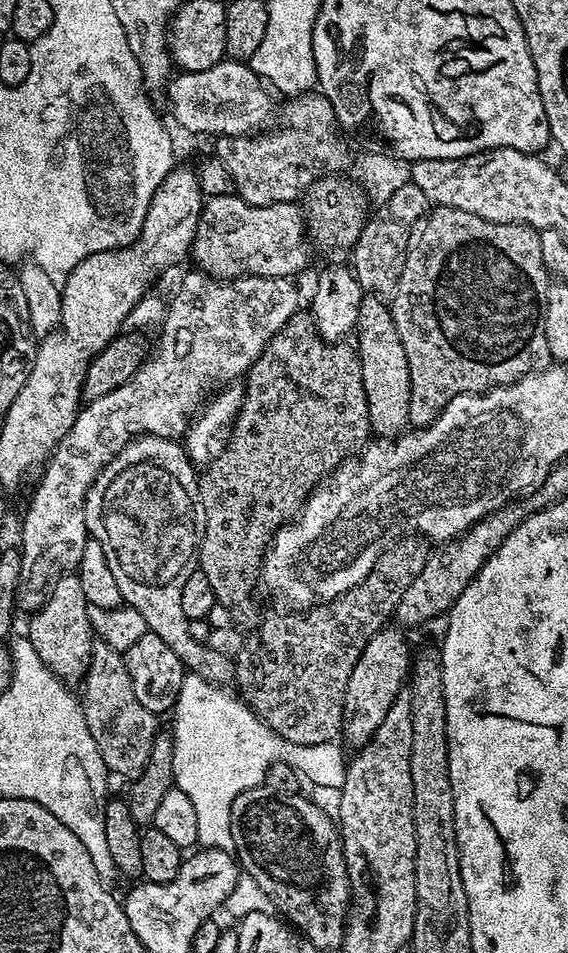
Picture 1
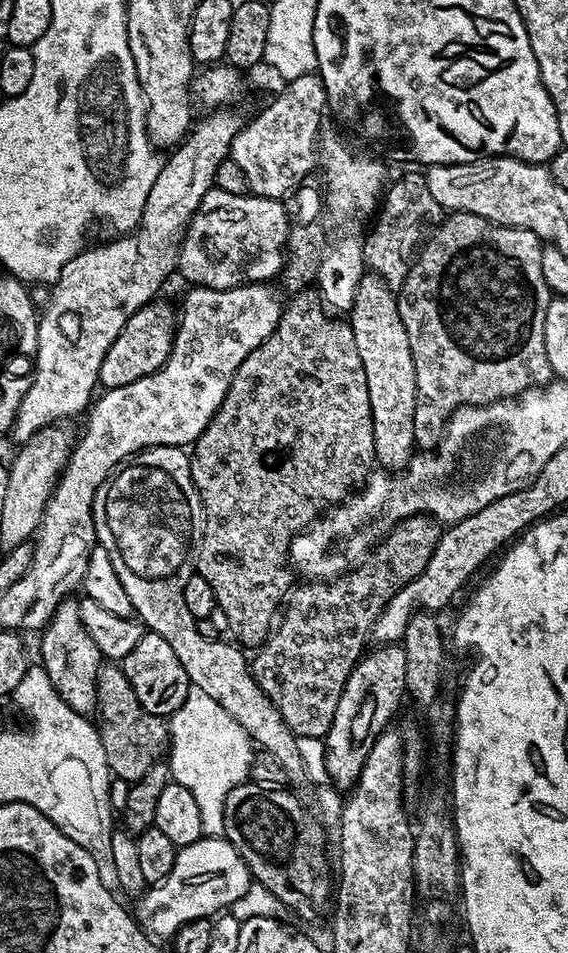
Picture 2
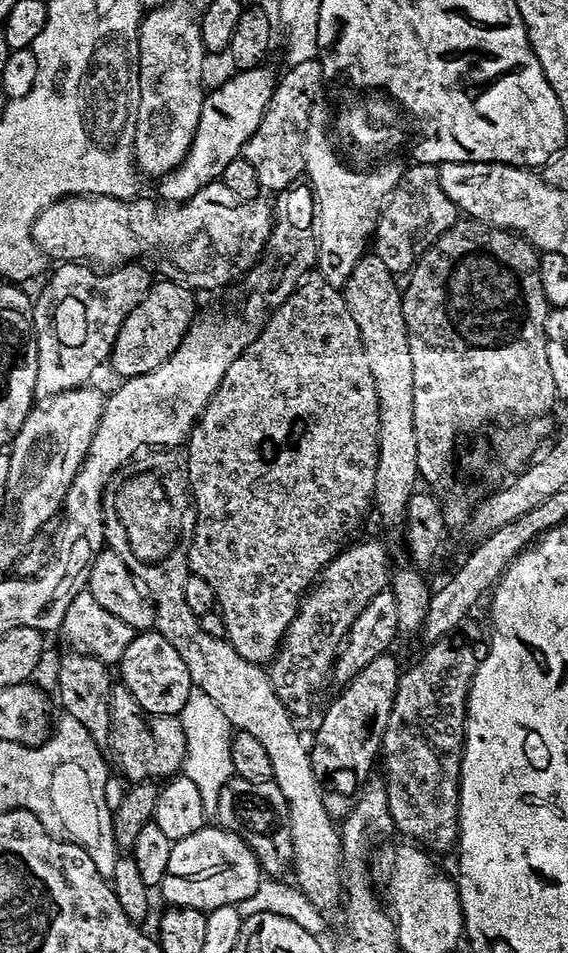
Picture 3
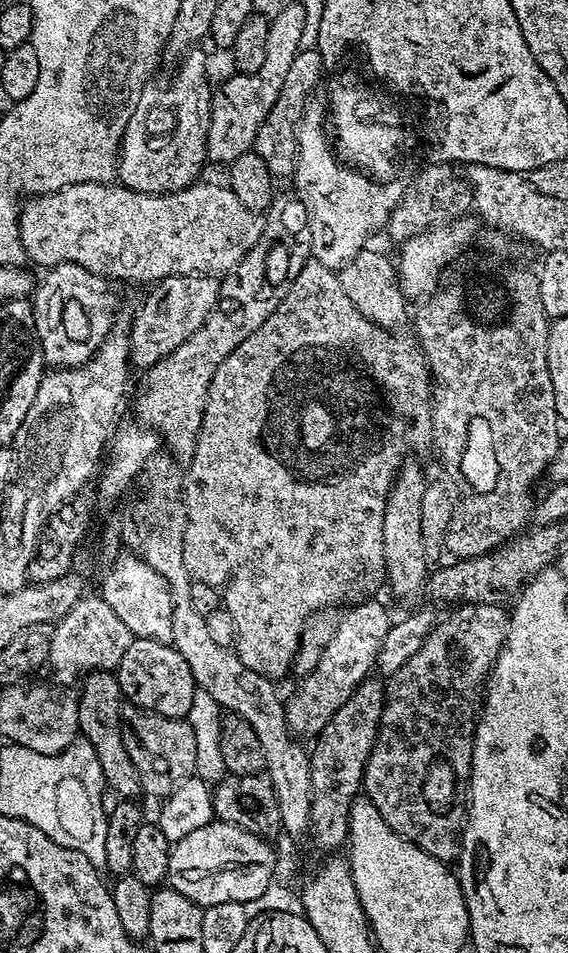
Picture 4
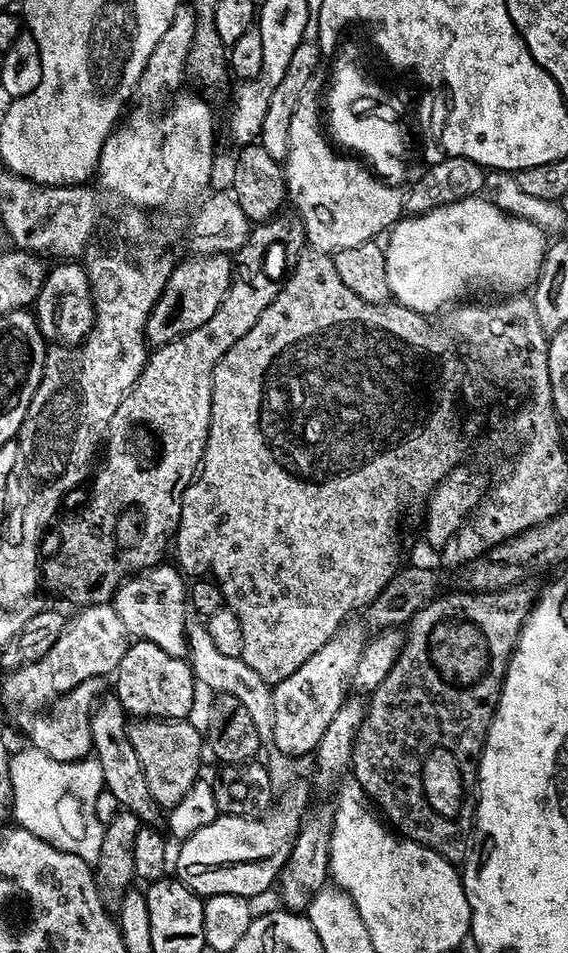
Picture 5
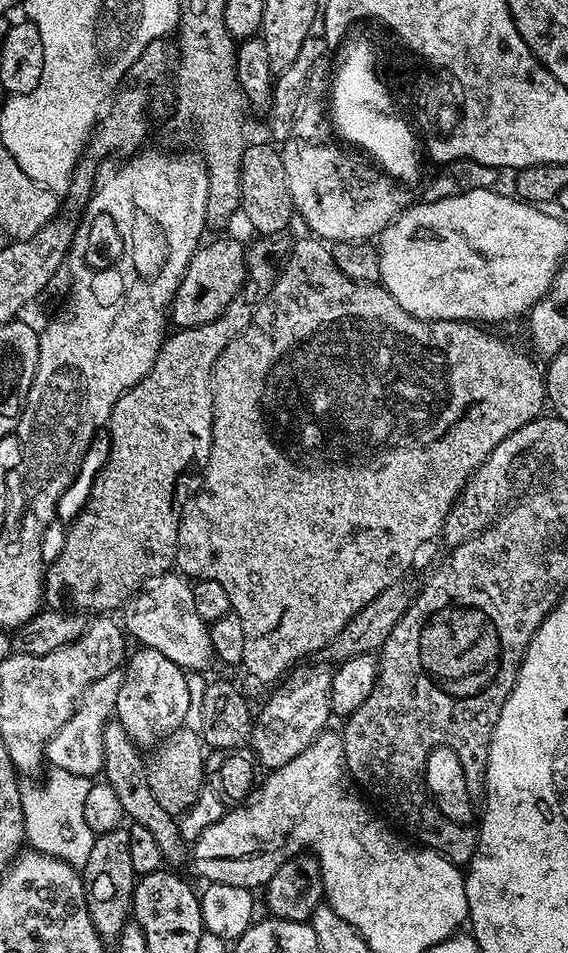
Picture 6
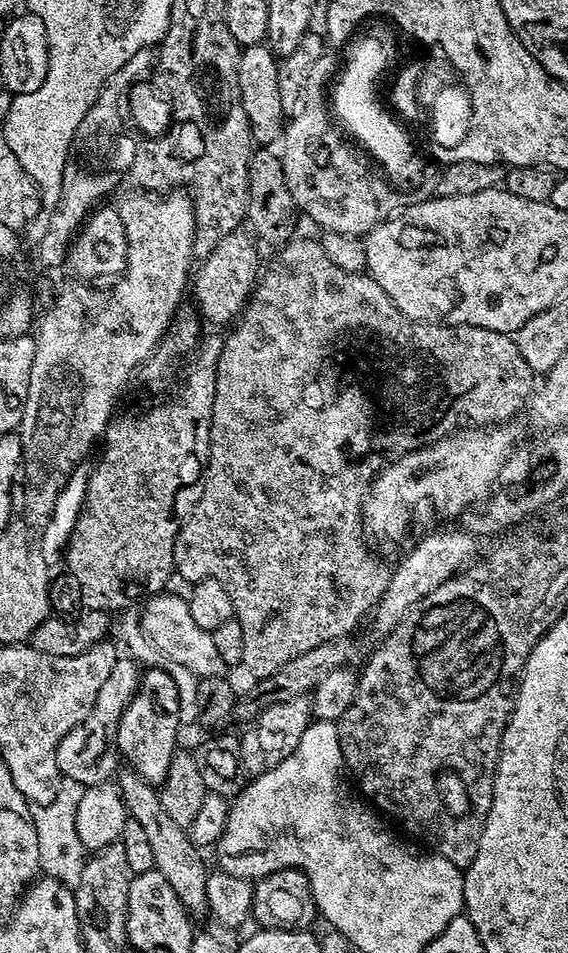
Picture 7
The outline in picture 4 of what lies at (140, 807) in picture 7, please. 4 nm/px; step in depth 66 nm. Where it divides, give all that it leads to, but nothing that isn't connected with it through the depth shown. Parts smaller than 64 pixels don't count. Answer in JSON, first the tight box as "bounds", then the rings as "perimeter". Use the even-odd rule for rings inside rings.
{"bounds":[79,671,142,798],"perimeter":[[[115,671],[89,672],[83,677],[79,688],[79,735],[88,740],[90,746],[94,746],[94,754],[98,754],[98,766],[102,766],[102,778],[106,787],[116,791],[121,798],[139,797],[138,794],[141,795],[142,792],[140,775],[126,750],[122,697],[120,695],[120,683],[116,680]]]}

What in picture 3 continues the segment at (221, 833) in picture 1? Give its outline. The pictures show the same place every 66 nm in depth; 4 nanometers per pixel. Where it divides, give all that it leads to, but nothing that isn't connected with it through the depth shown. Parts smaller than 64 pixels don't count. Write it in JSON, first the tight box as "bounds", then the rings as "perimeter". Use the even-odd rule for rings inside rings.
{"bounds":[179,690,234,814],"perimeter":[[[199,690],[192,691],[190,698],[186,698],[186,706],[180,711],[179,717],[182,730],[186,734],[187,744],[187,755],[184,758],[184,767],[182,769],[183,775],[188,776],[190,782],[194,782],[194,786],[198,786],[198,790],[202,790],[202,802],[206,811],[209,814],[215,813],[222,786],[226,786],[234,776],[231,762],[234,729],[228,723],[228,719],[222,714],[222,710],[218,710],[218,706],[214,706],[214,702],[210,697]]]}

